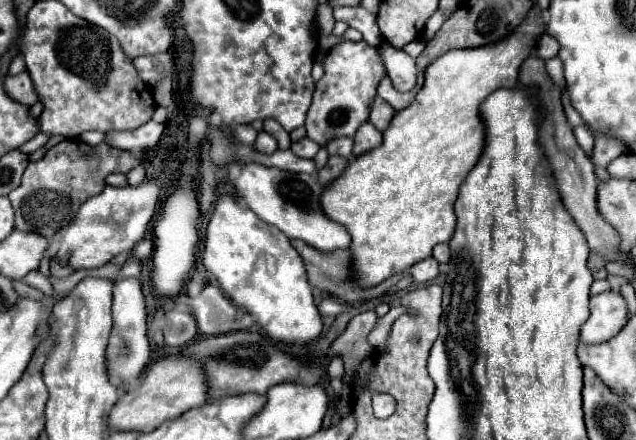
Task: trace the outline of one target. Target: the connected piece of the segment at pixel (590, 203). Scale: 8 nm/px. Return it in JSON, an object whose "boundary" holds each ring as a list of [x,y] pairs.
{"boundary":[[[529,55],[525,59],[525,63],[519,69],[519,85],[527,87],[527,85],[537,85],[539,87],[539,101],[547,111],[547,117],[539,129],[541,135],[541,145],[545,149],[545,155],[549,159],[549,165],[553,169],[555,175],[555,183],[557,189],[563,197],[563,205],[567,207],[567,211],[571,213],[571,217],[577,221],[577,225],[581,227],[581,231],[587,237],[589,249],[593,251],[601,251],[609,257],[609,261],[615,261],[619,257],[619,253],[615,253],[615,245],[619,243],[619,237],[615,233],[615,229],[611,229],[611,225],[607,225],[595,207],[595,173],[593,173],[593,165],[587,159],[585,151],[579,147],[579,143],[573,137],[571,125],[567,123],[567,117],[563,113],[563,105],[561,105],[561,91],[555,85],[555,81],[551,79],[551,75],[545,69],[545,61],[539,59],[537,55]]]}

